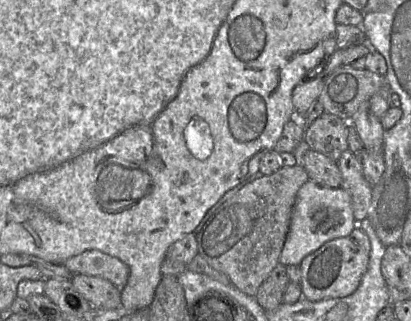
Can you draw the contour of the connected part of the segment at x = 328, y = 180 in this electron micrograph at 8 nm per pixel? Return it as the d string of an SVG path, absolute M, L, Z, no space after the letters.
M312 149L306 151L303 160L309 180L324 187L337 188L341 186L342 176L337 161Z

